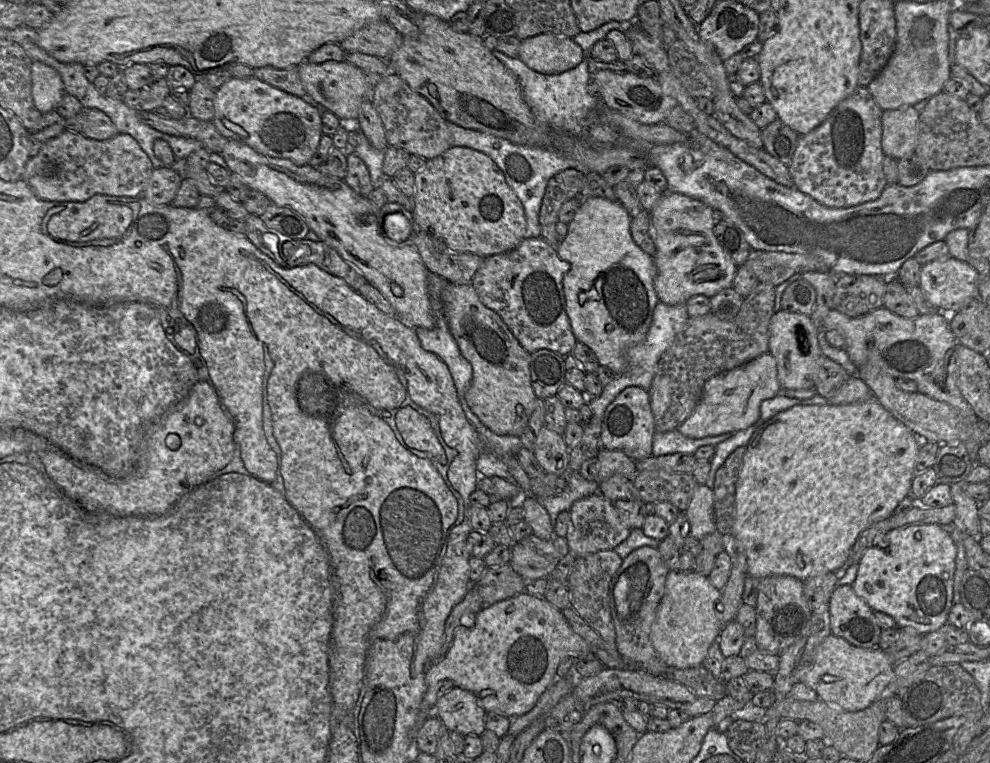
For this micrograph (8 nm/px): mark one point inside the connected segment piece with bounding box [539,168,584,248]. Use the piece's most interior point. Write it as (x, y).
(567, 184)

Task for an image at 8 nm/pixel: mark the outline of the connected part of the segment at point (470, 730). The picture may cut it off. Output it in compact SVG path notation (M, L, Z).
M457 686L438 698L433 710L447 730L463 737L485 731L486 713L473 693Z

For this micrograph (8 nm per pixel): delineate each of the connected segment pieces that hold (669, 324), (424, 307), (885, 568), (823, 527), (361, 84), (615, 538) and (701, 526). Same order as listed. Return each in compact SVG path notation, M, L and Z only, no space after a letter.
M660 301L658 302L654 308L652 322L645 339L642 342L631 346L626 351L628 361L627 370L620 375L616 375L609 384L604 386L600 396L588 399L588 404L593 411L593 419L603 419L608 405L626 387L638 386L648 391L657 371L659 360L672 344L675 336L682 330L688 318L689 316L686 312L684 303L671 306Z
M228 140L220 155L227 163L231 174L237 175L250 189L261 192L273 204L288 207L301 216L310 230L314 231L323 242L334 248L345 261L352 264L372 286L384 295L393 305L396 317L402 324L413 329L435 327L436 319L433 315L427 288L430 271L410 241L397 242L385 235L380 220L380 208L370 198L358 195L344 180L326 176L310 165L297 166L287 159L262 155L250 146L236 140Z
M907 525L890 530L888 546L872 546L860 561L853 590L873 611L891 616L897 628L911 627L924 635L947 623L953 606L957 547L948 527Z
M871 397L847 405L795 405L763 422L746 445L739 476L735 485L735 516L732 537L739 551L747 557L747 575L762 579L773 575L789 575L805 581L809 578L838 571L848 559L859 535L873 524L890 518L899 505L911 497L912 480L916 474L915 461L921 440L902 422Z
M305 61L296 67L306 93L340 120L358 120L362 102L367 99L372 101L374 86L361 69L347 61L326 61L321 64Z
M600 493L575 501L570 510L570 527L566 535L569 553L581 557L599 551L614 550L629 536L631 529L622 522L614 504Z
M699 484L685 514L690 524L690 535L697 540L716 531L713 490Z

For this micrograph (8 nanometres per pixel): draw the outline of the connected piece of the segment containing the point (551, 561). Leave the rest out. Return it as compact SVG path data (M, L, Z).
M533 534L515 542L510 549L509 564L525 582L548 579L562 558L552 540L543 540Z

